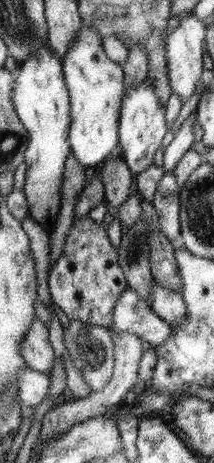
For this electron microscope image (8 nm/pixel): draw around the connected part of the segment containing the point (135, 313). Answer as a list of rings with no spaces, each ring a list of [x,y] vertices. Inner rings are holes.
[[[129,287],[118,297],[110,327],[118,331],[132,331],[154,347],[173,335],[174,326],[155,315],[150,304]]]

